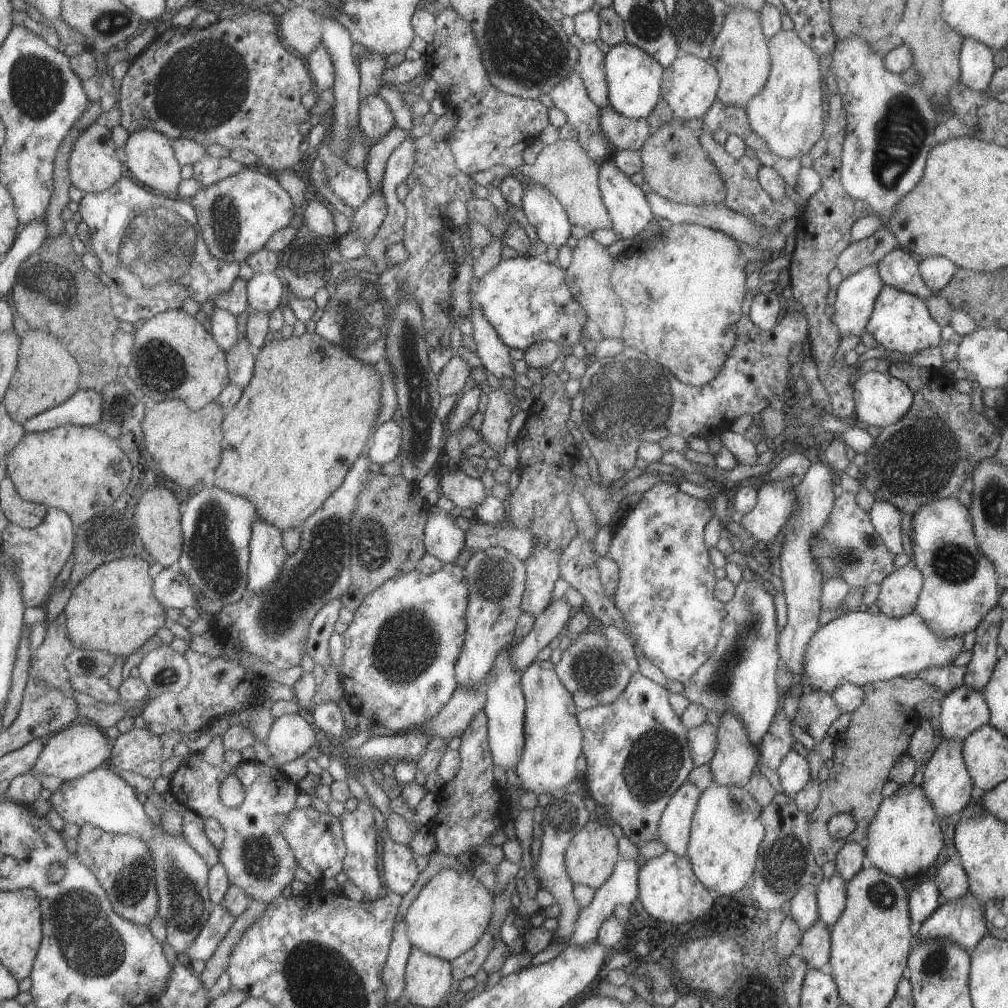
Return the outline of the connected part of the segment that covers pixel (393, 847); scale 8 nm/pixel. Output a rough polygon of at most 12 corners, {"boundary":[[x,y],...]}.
{"boundary":[[385,830],[381,862],[388,891],[403,895],[417,880],[413,851]]}

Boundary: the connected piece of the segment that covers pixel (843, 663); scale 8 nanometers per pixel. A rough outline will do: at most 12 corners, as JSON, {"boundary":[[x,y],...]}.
{"boundary":[[849,611],[809,638],[800,680],[830,693],[950,663],[915,611]]}

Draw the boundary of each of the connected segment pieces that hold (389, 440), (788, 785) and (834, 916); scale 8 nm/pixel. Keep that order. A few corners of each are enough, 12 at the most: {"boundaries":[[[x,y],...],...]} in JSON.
{"boundaries":[[[382,422],[371,435],[370,462],[395,460],[401,450],[401,426]],[[790,750],[776,768],[784,794],[809,782],[804,756]],[[835,872],[816,886],[818,918],[828,926],[845,904],[845,882]]]}

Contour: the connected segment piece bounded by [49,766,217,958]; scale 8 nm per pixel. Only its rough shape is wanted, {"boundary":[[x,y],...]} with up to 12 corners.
{"boundary":[[113,767],[50,795],[66,822],[141,835],[185,958],[210,920],[207,861],[158,825]]}

